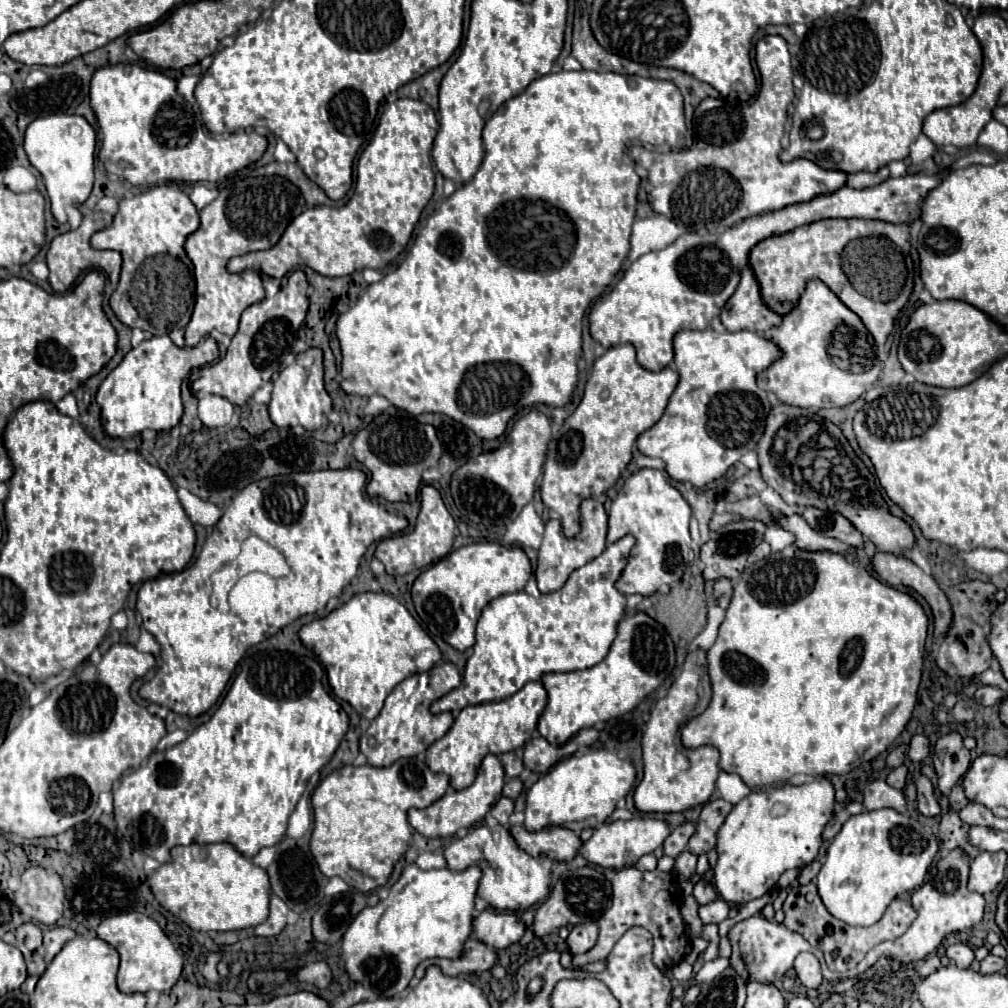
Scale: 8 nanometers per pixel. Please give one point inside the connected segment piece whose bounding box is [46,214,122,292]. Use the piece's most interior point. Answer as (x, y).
(70, 254)

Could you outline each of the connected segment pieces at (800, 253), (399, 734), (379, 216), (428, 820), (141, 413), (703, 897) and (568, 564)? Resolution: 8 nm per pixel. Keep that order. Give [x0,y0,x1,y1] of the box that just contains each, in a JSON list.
[[750,218,912,346],[360,662,460,766],[228,98,438,278],[408,754,504,838],[96,336,218,438],[694,880,718,904],[536,498,608,592]]

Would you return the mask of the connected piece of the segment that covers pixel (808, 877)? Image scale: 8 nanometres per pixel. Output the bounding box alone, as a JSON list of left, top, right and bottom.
[798,860,820,884]

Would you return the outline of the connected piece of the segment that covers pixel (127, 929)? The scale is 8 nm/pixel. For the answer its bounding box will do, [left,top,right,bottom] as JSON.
[98,912,182,994]

